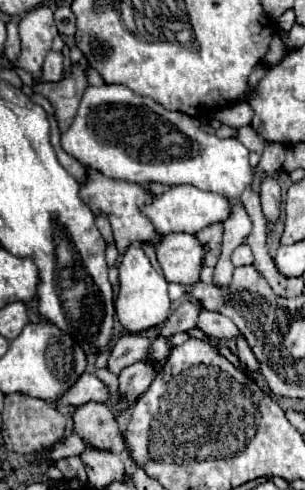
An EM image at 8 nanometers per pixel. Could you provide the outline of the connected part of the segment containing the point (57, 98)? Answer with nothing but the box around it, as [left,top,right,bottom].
[33,65,89,131]

